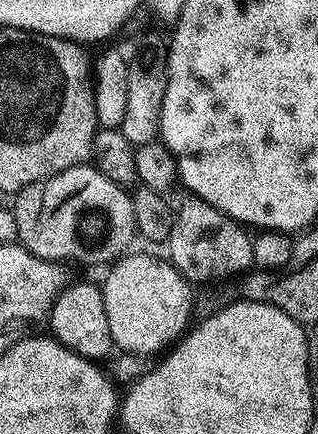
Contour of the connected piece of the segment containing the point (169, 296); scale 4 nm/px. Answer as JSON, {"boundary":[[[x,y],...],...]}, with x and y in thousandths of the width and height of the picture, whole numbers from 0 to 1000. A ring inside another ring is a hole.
{"boundary":[[[415,578],[330,627],[343,627],[321,645],[333,737],[346,742],[346,772],[368,806],[481,818],[500,804],[525,806],[594,756],[607,737],[607,659],[547,618],[538,599],[513,599]]]}

